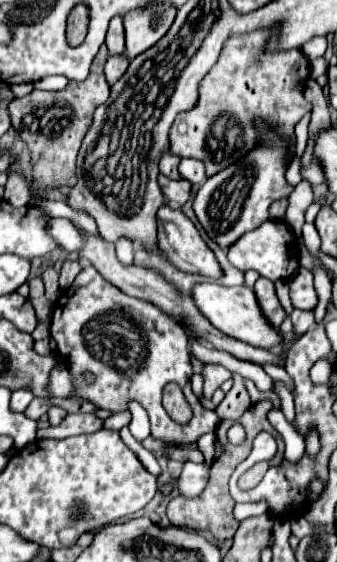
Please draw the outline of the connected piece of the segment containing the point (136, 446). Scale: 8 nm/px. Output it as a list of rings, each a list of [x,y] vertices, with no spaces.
[[[123,427],[119,431],[120,437],[123,442],[137,455],[144,467],[153,475],[158,476],[162,473],[161,467],[154,455],[145,449],[130,433],[129,428]]]

